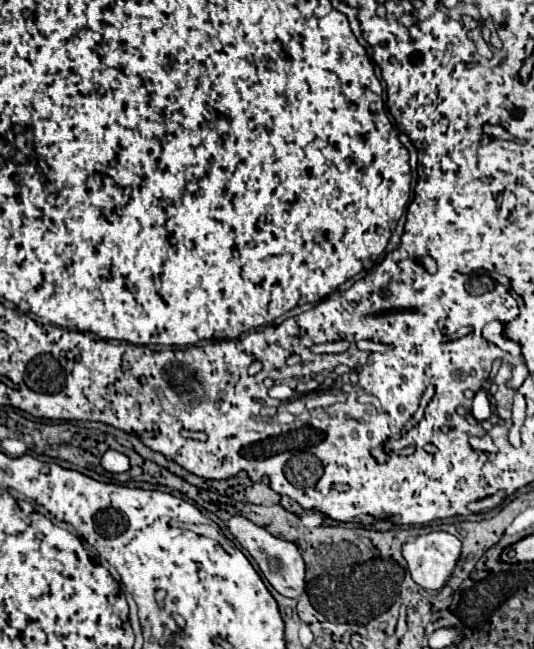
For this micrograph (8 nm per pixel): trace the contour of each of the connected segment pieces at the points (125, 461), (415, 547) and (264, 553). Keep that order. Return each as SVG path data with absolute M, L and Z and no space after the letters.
M109 450L103 454L101 458L101 466L107 470L107 472L113 472L113 474L119 474L119 472L127 472L129 470L129 458L121 452L115 452L115 450Z
M431 532L403 546L409 572L425 590L439 590L451 576L461 554L461 542L449 532Z
M233 516L227 522L229 532L237 538L237 542L253 556L253 560L257 562L257 566L261 568L263 576L267 578L267 582L281 594L287 598L299 598L299 592L305 590L305 564L301 558L301 552L297 550L297 546L289 540L281 540L275 538L273 534L269 534L265 528L253 524L251 520L243 518L243 516Z

